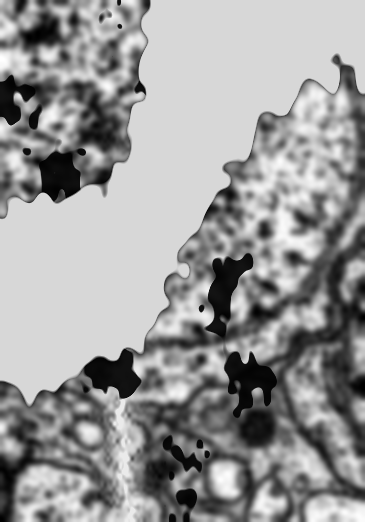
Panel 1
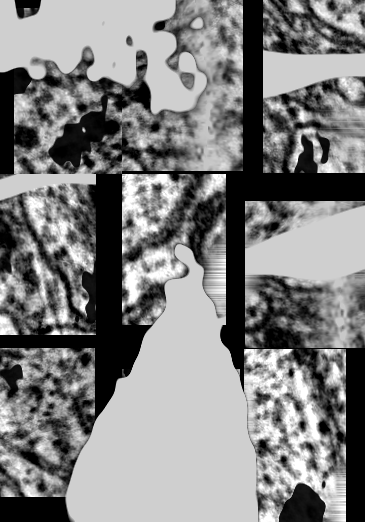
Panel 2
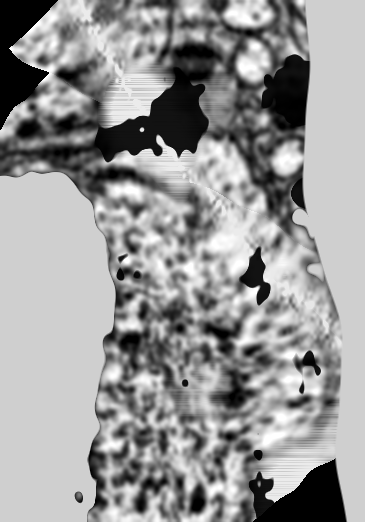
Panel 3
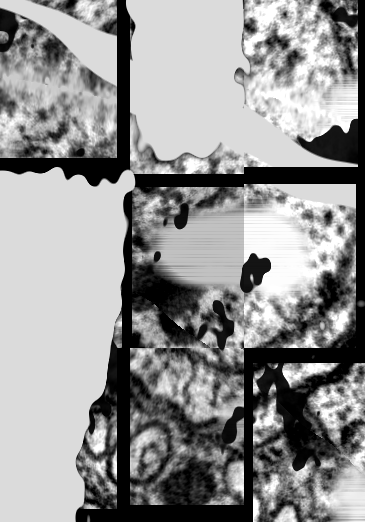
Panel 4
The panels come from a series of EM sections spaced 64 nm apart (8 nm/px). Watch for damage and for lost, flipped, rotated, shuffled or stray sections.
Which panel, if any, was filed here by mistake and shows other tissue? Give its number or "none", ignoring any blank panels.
none

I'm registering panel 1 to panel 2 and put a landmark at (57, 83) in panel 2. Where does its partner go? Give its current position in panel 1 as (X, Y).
(46, 97)

